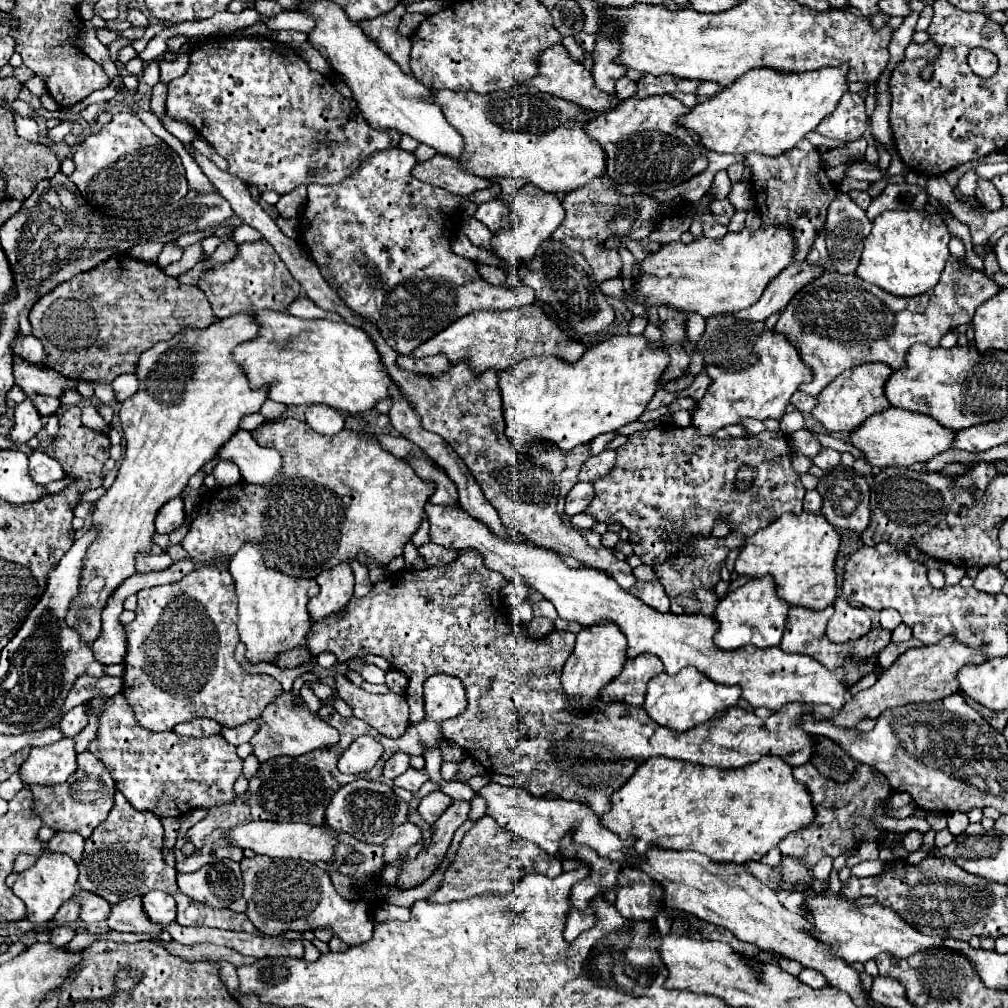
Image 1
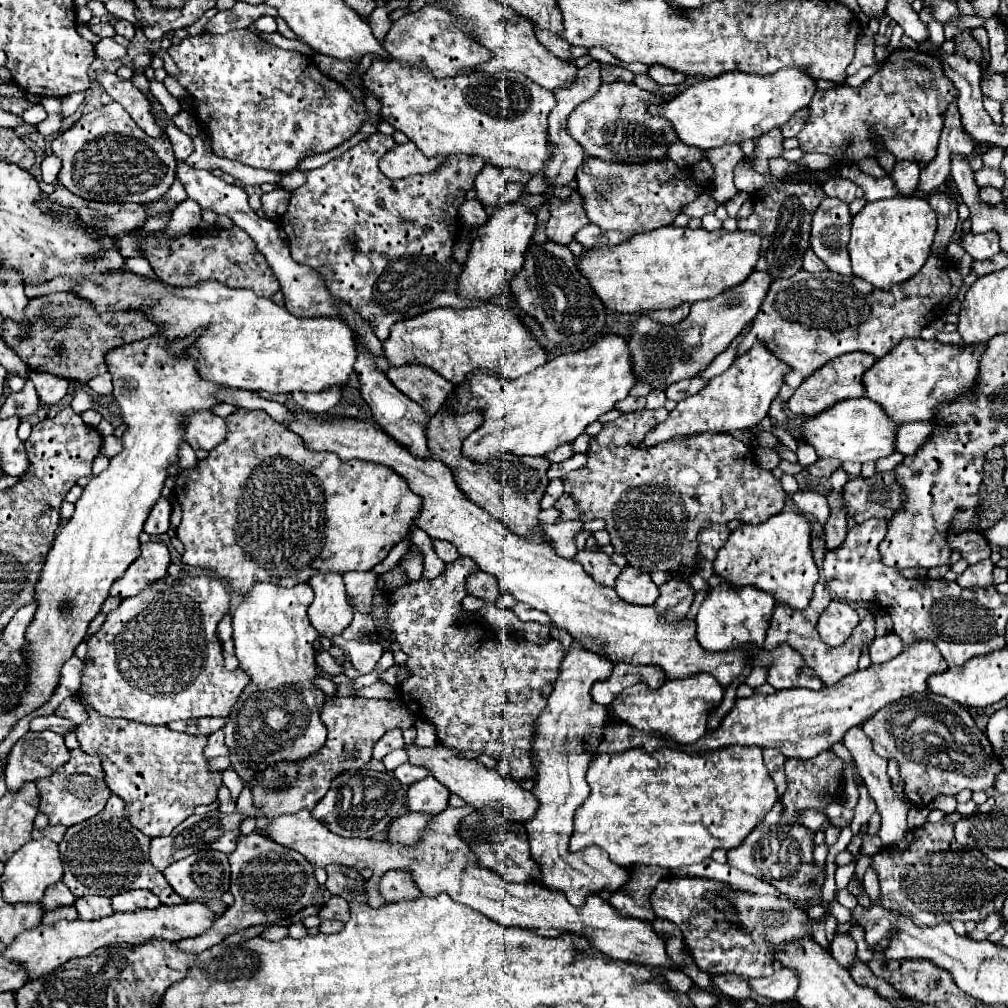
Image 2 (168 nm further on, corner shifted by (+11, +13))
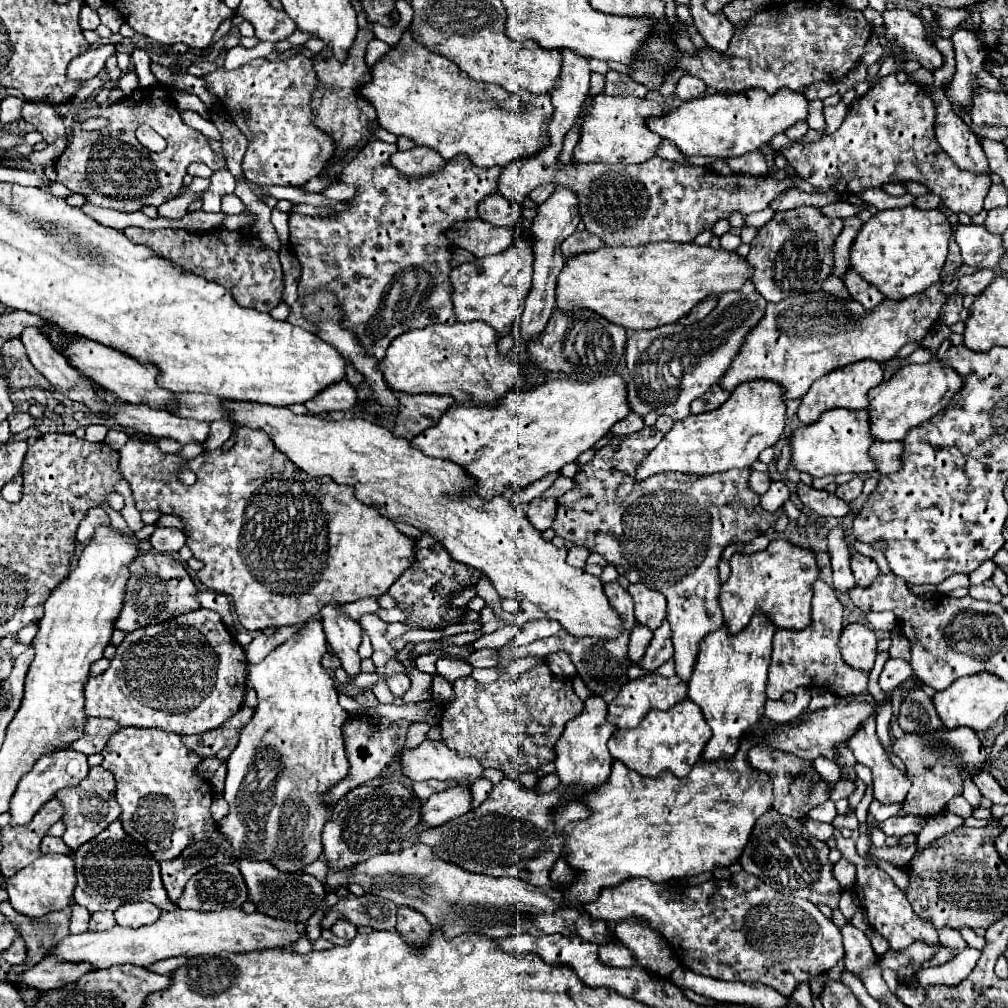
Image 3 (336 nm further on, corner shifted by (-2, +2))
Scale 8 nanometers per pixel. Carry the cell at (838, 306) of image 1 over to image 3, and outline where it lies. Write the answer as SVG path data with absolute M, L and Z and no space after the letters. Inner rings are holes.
M934 284L934 286L930 286L930 290L916 294L914 298L906 298L902 302L884 300L874 310L866 310L856 300L850 300L850 302L838 300L826 292L790 296L778 304L768 304L764 318L746 334L742 348L734 356L734 362L730 362L726 374L720 378L718 386L732 392L736 386L740 386L744 382L764 378L764 380L776 382L784 388L782 398L786 398L786 400L802 398L802 394L806 394L806 390L812 386L814 380L822 378L824 374L828 374L836 368L842 368L846 364L866 360L866 358L884 362L884 360L894 358L904 344L908 344L908 342L920 344L924 340L924 336L930 332L930 328L934 326L934 322L938 320L944 302L946 302L946 294L940 292L940 284Z

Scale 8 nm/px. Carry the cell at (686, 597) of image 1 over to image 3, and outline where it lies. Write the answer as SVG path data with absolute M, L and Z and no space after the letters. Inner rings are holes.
M664 622L654 632L654 638L648 644L648 650L646 650L644 658L638 662L638 666L648 672L654 672L664 662L668 662L672 658L672 654L674 654L674 650L672 650L672 642L670 642L670 626L668 626L668 622Z

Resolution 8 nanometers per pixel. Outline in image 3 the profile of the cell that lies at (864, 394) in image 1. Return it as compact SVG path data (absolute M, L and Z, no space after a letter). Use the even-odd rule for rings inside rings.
M862 360L862 362L854 362L850 366L832 370L830 374L816 380L814 386L810 386L810 390L800 398L800 406L798 406L796 416L802 424L812 424L822 412L832 410L832 408L866 410L868 408L868 390L878 386L882 382L882 378L884 378L884 372L882 372L880 364L874 360Z

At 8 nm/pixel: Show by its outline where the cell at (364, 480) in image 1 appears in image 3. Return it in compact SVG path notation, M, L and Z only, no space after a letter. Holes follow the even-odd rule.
M238 428L238 442L230 448L230 450L210 450L210 452L202 452L192 460L184 460L180 454L166 454L156 446L156 438L148 436L146 440L138 438L138 436L130 436L130 440L124 444L124 448L120 450L120 470L124 474L124 478L130 484L130 490L134 494L134 502L136 508L140 512L144 510L158 510L162 514L172 514L178 516L184 522L184 532L188 536L188 548L192 550L194 558L204 562L204 568L198 572L200 582L210 588L212 592L220 592L226 594L236 610L236 616L240 620L240 624L254 632L254 630L264 630L268 626L294 626L300 622L310 620L312 616L316 616L324 606L328 604L348 604L348 602L356 602L368 596L382 596L388 592L388 588L402 576L402 572L414 562L414 540L404 536L402 532L396 530L394 522L388 520L386 516L378 514L376 508L370 508L362 502L358 502L354 498L354 490L350 490L350 486L338 486L336 482L332 482L330 478L308 478L302 470L298 470L298 466L294 466L282 452L278 452L274 448L274 444L270 442L270 438L266 438L266 434L262 434L260 430L250 430L250 428ZM178 468L190 468L196 472L196 482L192 486L184 486L178 476L176 470Z

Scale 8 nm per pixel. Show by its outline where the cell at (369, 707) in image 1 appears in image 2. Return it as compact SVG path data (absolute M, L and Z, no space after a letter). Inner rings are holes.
M321 651L317 653L317 665L321 667L323 673L335 677L335 675L341 675L341 665L327 653L327 651Z

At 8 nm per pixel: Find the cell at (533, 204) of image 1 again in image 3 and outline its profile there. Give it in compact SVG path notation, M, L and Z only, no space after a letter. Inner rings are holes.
M516 242L514 248L508 248L500 254L486 256L462 266L452 268L450 282L452 282L452 302L454 302L454 316L456 322L486 322L496 330L496 336L506 336L514 326L516 318L522 314L524 300L530 292L532 282L532 260L534 252L528 242Z

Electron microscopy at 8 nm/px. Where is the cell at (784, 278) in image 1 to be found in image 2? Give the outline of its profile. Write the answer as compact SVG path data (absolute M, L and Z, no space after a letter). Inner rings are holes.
M753 271L749 279L709 301L697 301L691 305L691 313L677 327L661 327L659 323L649 321L649 317L641 317L631 331L629 349L633 355L633 369L637 371L637 381L649 381L653 389L667 389L671 383L689 379L697 375L697 371L705 369L715 355L727 349L727 345L739 335L739 331L757 315L765 293L773 277L765 271ZM681 349L691 353L689 361L679 361Z

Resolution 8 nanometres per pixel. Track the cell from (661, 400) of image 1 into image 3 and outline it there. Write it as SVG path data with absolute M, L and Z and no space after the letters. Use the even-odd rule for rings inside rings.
M628 414L622 422L618 422L612 430L610 430L610 436L624 436L624 434L632 434L632 432L638 432L644 428L644 422L642 418L634 416L634 414Z

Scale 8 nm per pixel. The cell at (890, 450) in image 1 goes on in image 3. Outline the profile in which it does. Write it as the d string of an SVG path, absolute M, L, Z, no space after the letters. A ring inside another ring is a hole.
M826 410L814 424L802 426L792 432L792 466L798 472L808 472L812 478L822 478L826 474L838 476L848 472L872 472L874 462L870 462L868 456L872 442L874 440L868 434L868 410Z

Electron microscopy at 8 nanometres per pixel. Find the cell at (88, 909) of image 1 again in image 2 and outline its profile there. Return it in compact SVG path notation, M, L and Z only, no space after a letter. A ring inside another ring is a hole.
M59 881L59 883L51 885L51 887L45 891L45 897L43 897L41 905L43 905L45 909L57 909L57 907L69 907L69 905L73 905L75 901L77 901L77 897L69 891L69 887L67 887L63 881Z

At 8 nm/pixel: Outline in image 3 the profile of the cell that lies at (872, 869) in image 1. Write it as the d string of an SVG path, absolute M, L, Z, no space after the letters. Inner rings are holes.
M840 858L840 860L834 864L834 878L840 882L842 888L854 886L854 880L856 880L856 866L850 864L846 858Z

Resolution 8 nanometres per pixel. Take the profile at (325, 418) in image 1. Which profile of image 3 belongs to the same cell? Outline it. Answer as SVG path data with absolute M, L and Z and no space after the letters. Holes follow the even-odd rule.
M348 380L334 382L326 386L316 398L304 402L310 414L324 414L324 412L334 412L334 410L348 410L356 402L356 390L354 386L348 384Z

